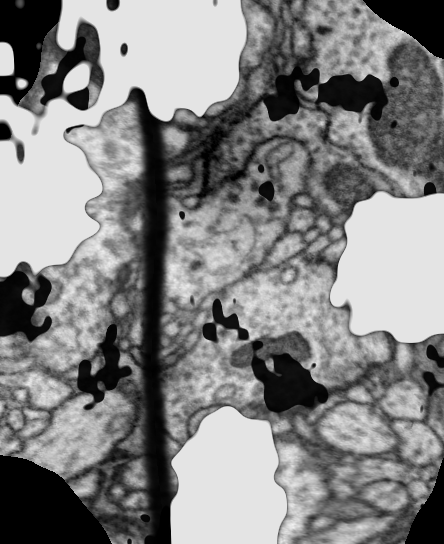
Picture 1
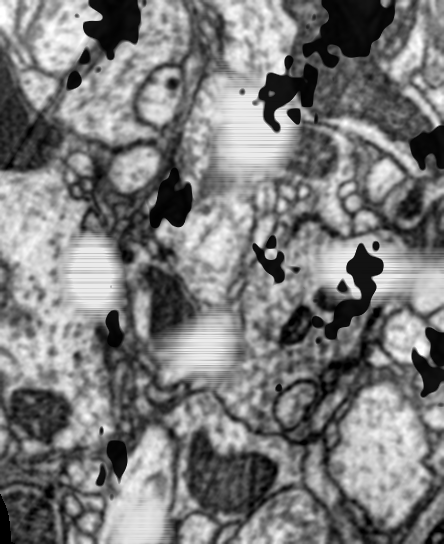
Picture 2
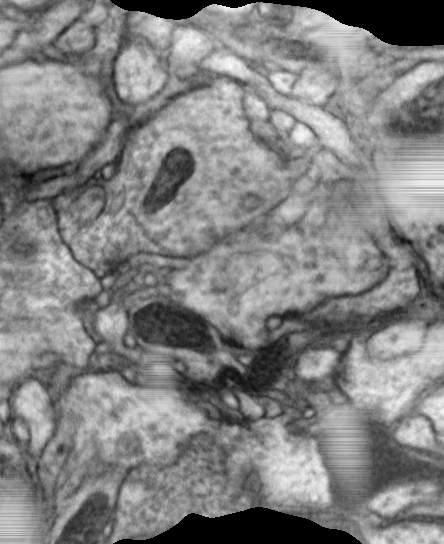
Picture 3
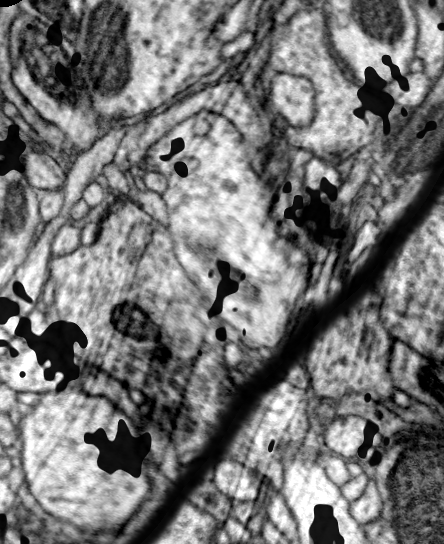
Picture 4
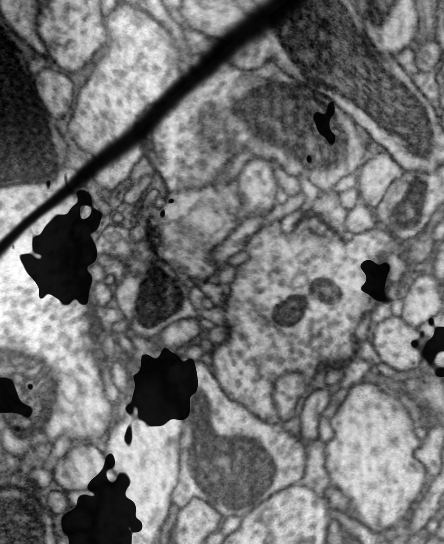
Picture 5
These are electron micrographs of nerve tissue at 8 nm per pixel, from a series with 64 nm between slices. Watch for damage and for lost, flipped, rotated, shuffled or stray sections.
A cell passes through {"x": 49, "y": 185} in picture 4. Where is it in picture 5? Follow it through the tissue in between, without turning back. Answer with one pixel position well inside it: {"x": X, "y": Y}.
{"x": 374, "y": 177}

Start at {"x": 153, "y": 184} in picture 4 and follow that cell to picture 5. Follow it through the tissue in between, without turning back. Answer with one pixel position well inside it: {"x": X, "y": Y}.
{"x": 258, "y": 189}

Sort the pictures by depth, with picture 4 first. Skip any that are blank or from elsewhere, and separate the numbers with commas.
4, 3, 1, 2, 5

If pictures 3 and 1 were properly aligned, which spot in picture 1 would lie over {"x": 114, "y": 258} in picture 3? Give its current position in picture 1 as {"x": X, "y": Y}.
{"x": 174, "y": 372}

